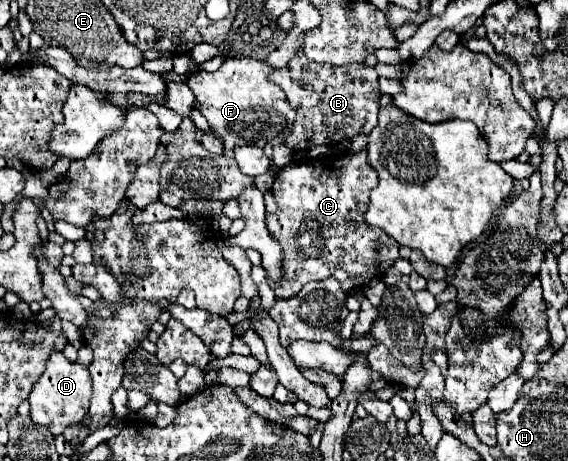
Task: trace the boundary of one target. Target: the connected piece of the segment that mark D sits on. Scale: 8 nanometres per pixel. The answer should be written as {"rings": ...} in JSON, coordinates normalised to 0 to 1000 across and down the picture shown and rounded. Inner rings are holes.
{"rings":[[[95,764],[51,857],[55,909],[58,918],[83,926],[93,944],[107,944],[121,922],[143,918],[143,909],[157,892],[160,859],[162,829],[155,796],[143,787],[125,787],[121,779],[114,779],[111,764]]]}

